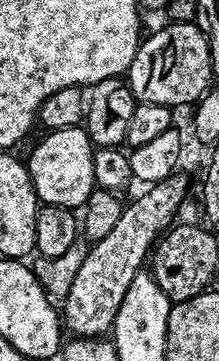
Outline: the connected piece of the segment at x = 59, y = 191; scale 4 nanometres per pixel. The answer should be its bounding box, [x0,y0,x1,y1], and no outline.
[27,126,95,207]

